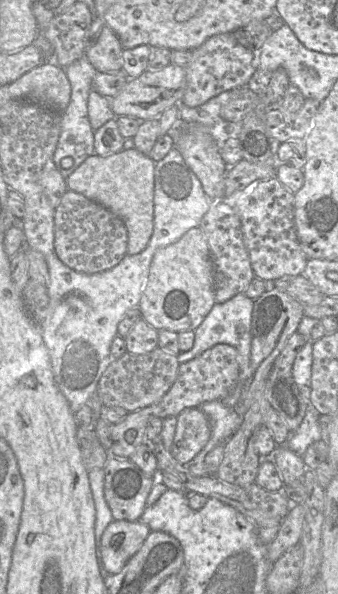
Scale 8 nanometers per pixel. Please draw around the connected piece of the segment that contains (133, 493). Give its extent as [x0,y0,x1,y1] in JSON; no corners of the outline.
[104,456,153,521]

